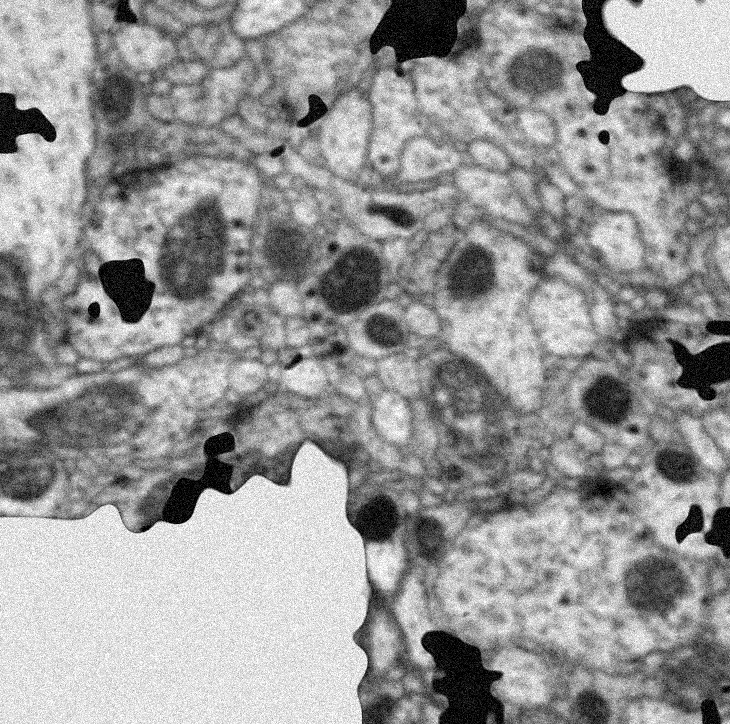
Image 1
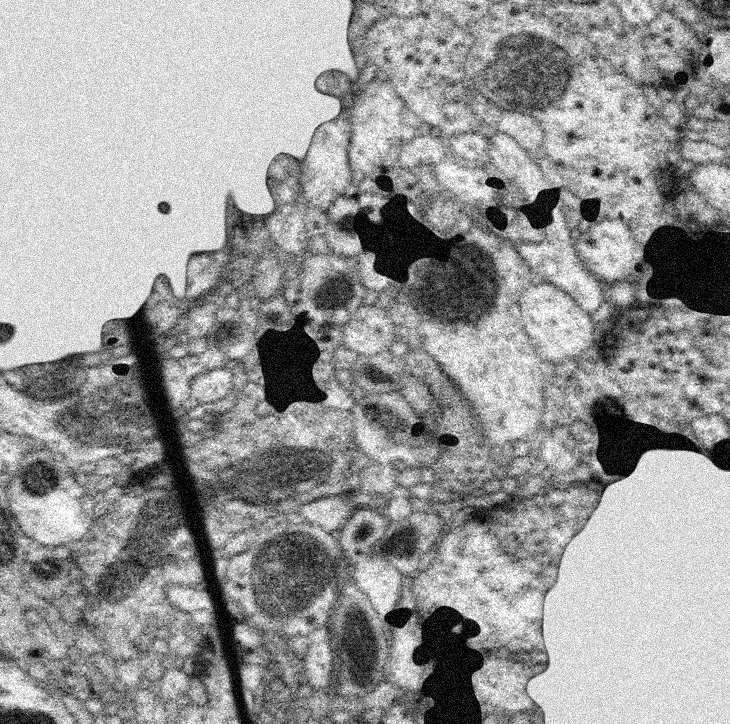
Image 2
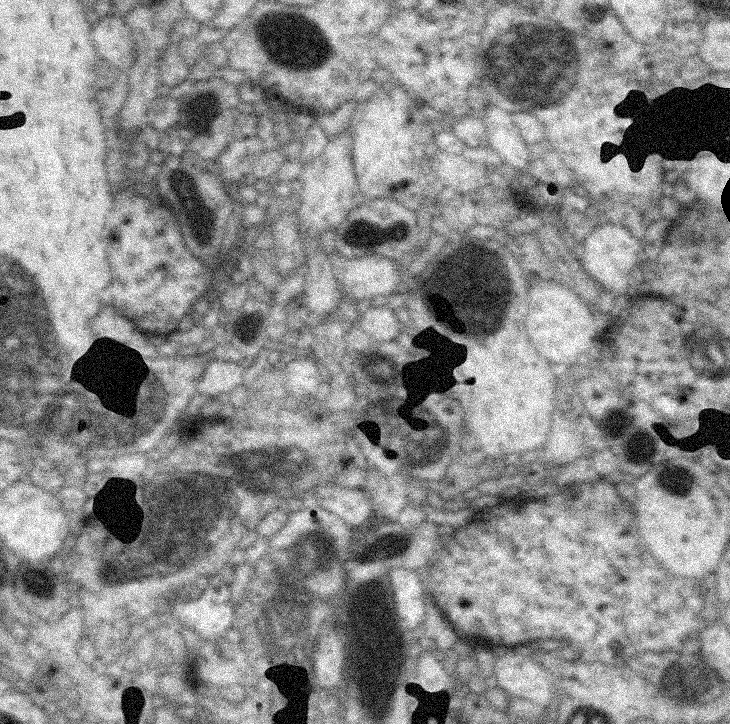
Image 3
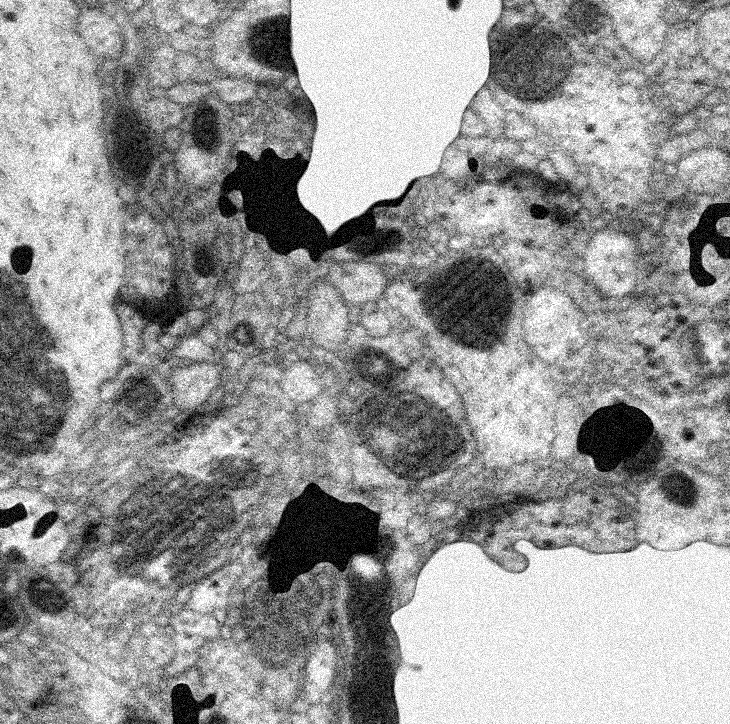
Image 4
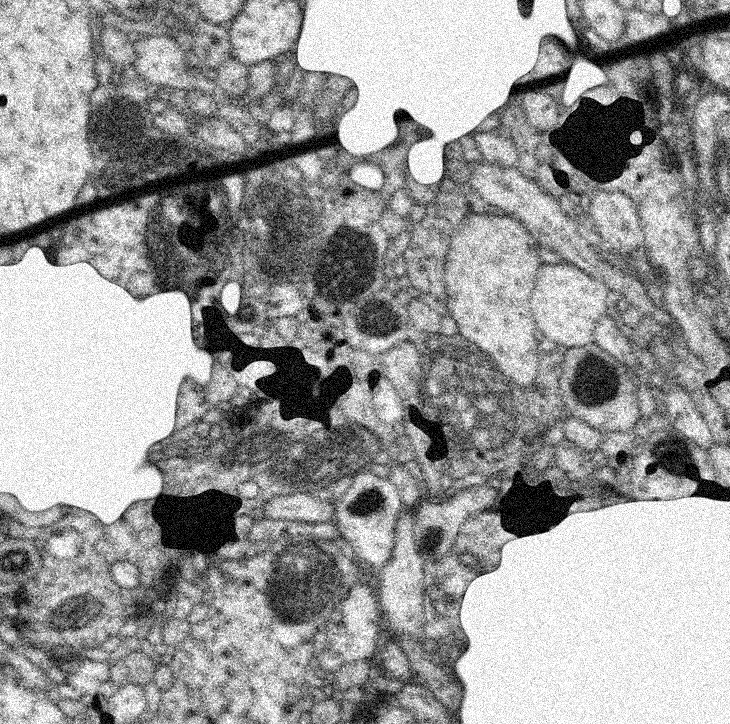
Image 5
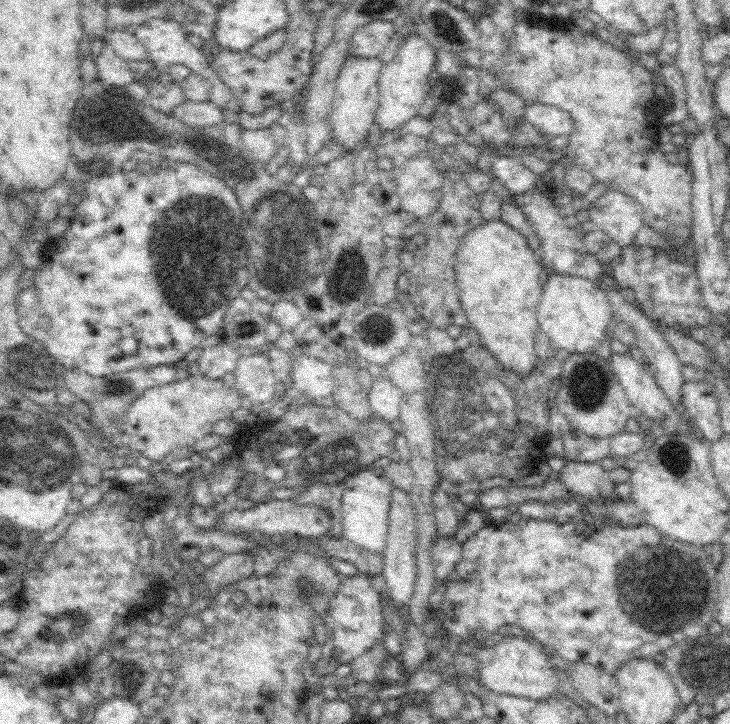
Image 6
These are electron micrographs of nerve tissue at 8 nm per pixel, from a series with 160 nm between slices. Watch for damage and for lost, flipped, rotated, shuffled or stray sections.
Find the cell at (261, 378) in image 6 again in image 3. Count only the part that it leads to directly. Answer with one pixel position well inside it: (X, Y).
(219, 378)

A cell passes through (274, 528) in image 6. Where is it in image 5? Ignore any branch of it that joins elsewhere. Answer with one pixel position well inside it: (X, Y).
(306, 507)

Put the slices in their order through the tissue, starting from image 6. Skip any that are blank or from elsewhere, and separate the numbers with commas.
6, 5, 1, 2, 3, 4

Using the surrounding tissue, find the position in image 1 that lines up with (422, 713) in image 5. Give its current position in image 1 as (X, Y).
(423, 717)

